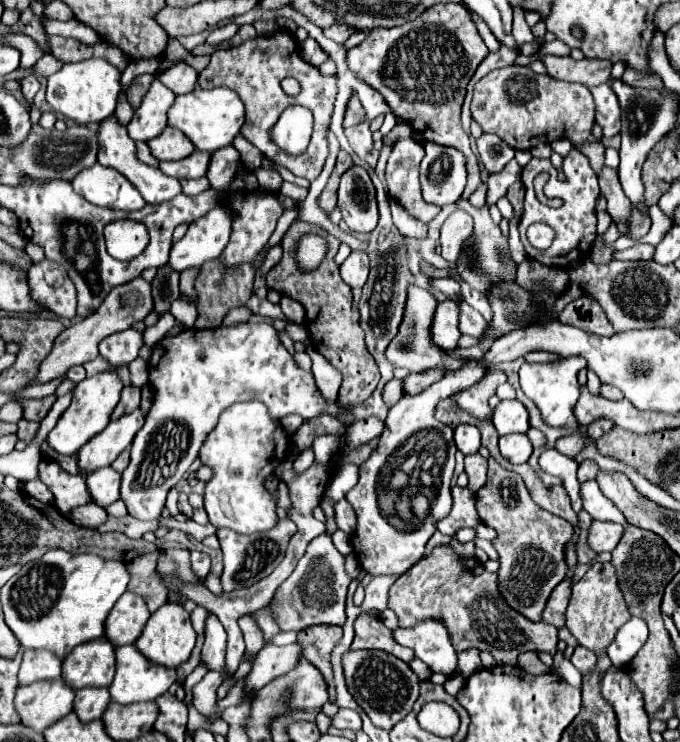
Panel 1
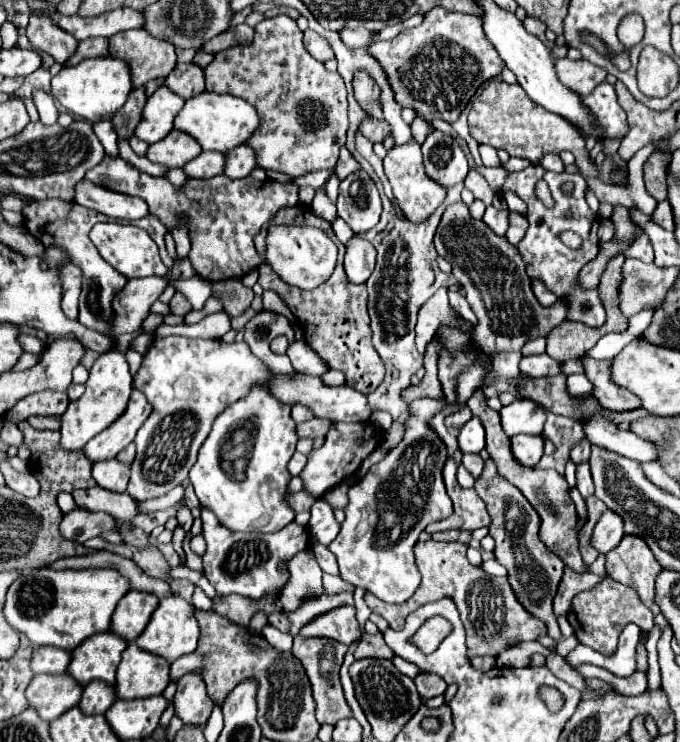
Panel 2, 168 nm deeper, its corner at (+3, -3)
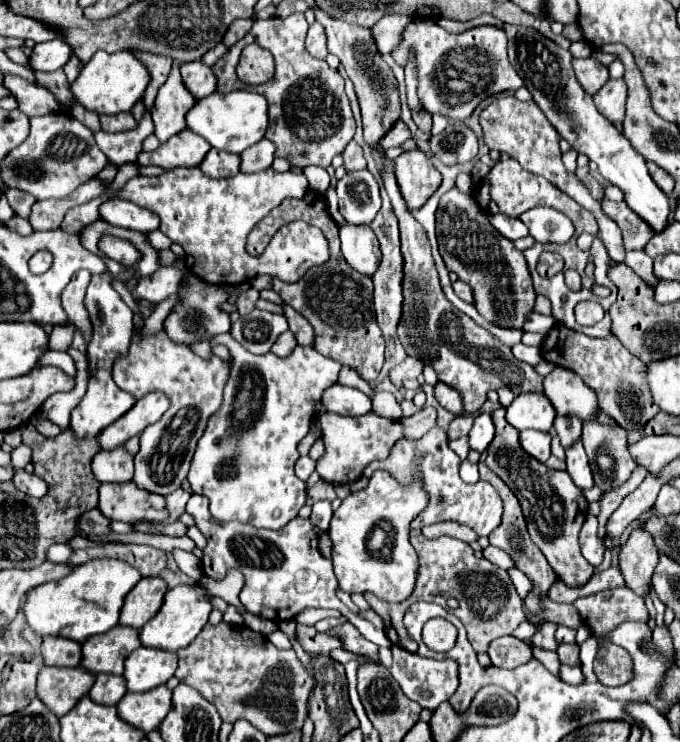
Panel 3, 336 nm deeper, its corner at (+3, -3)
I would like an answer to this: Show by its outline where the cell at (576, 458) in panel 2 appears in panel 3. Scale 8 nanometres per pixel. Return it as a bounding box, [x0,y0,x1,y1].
[555,415,581,447]

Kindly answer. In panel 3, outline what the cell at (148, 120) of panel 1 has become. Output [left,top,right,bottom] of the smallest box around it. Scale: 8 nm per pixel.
[153,63,197,143]

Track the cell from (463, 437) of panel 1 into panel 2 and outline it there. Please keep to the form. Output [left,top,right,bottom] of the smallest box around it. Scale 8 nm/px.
[457,417,485,453]

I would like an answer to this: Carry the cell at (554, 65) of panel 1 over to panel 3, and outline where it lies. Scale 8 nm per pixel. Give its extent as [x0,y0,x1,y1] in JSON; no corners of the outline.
[573,57,609,95]

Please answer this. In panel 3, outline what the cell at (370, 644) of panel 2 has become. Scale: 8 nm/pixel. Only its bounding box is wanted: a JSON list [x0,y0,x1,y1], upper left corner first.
[329,649,367,664]

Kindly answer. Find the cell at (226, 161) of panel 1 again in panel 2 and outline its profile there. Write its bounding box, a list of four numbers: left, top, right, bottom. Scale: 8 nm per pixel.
[225,145,257,179]

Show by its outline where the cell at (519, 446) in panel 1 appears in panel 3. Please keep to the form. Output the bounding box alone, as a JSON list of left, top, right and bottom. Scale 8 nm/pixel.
[521,431,551,463]

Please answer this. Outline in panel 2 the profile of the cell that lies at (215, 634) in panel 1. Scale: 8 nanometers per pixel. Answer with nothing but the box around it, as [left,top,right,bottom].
[173,671,213,725]

